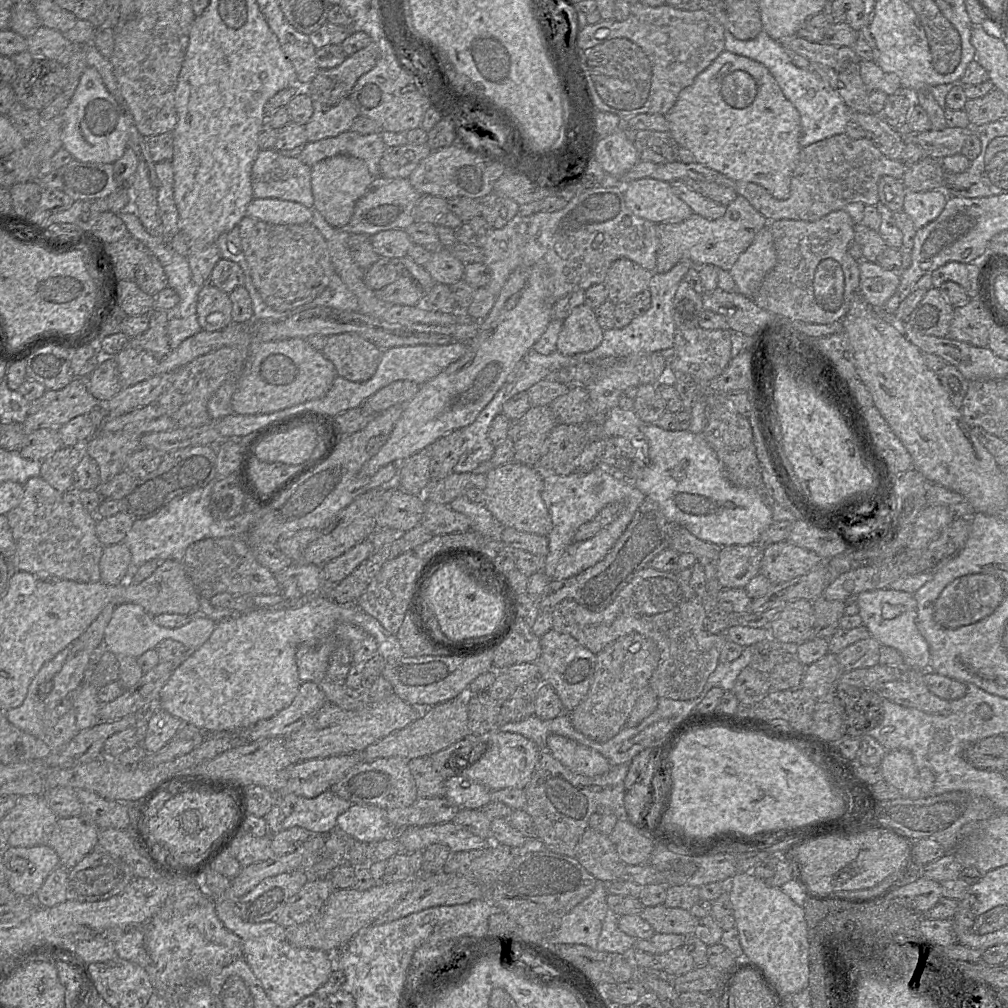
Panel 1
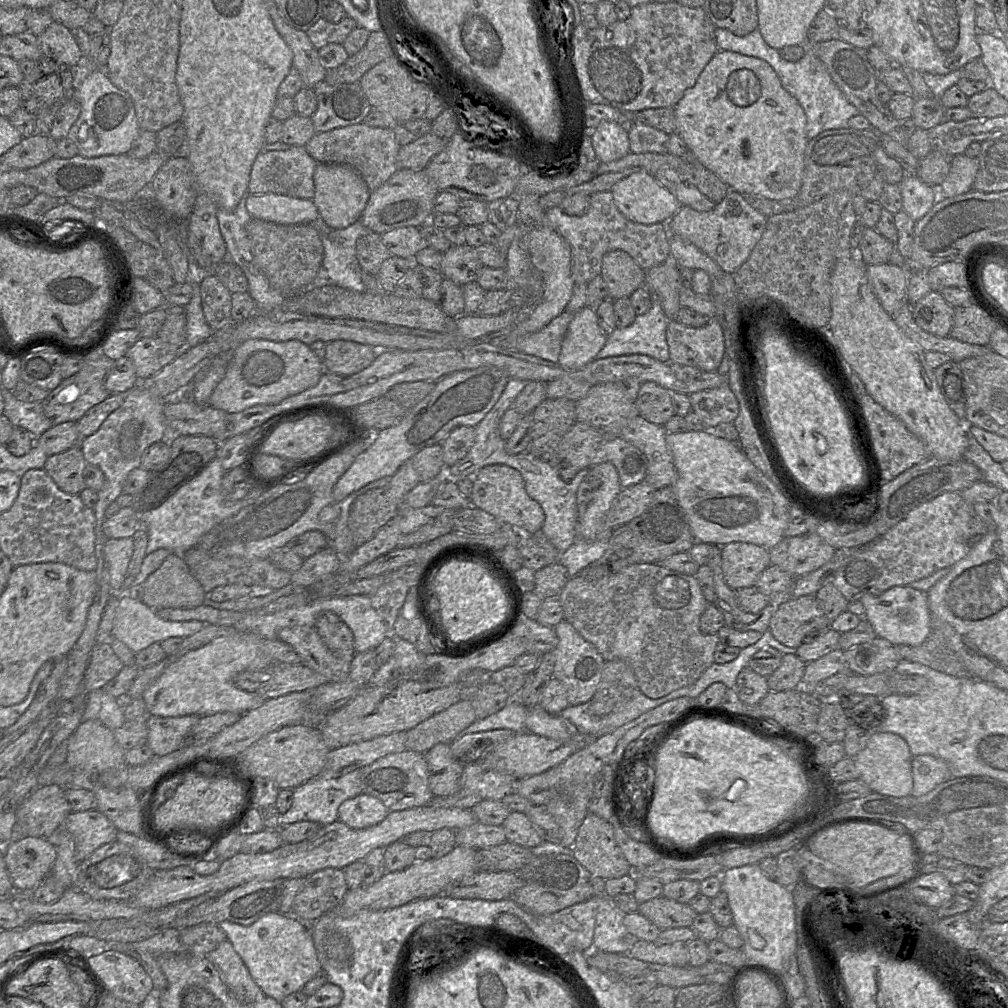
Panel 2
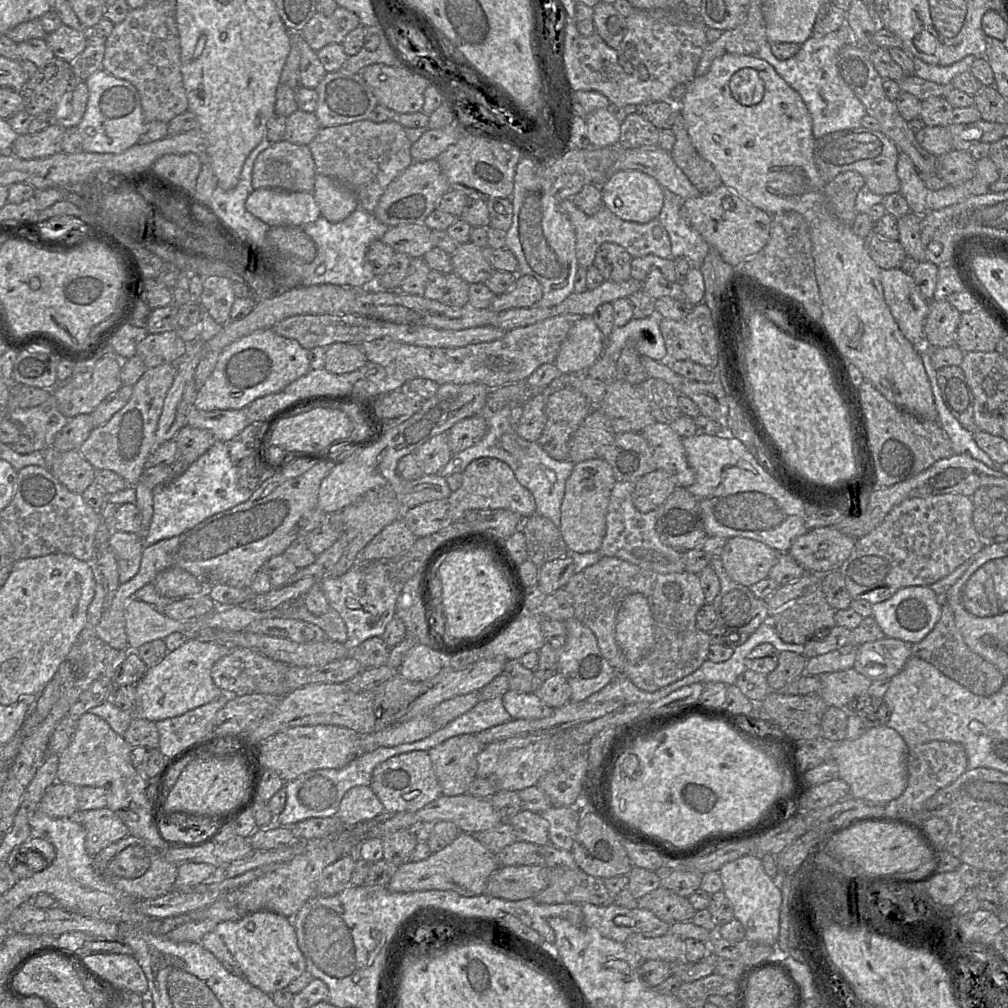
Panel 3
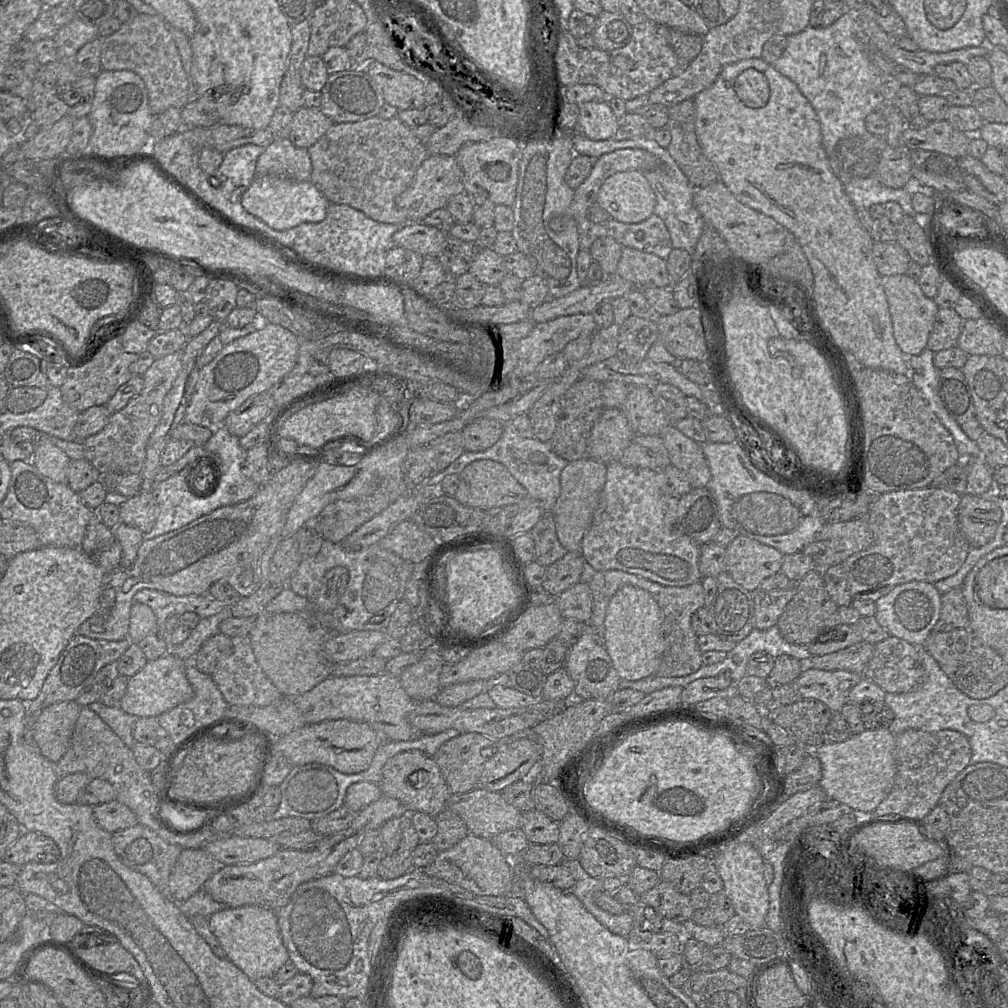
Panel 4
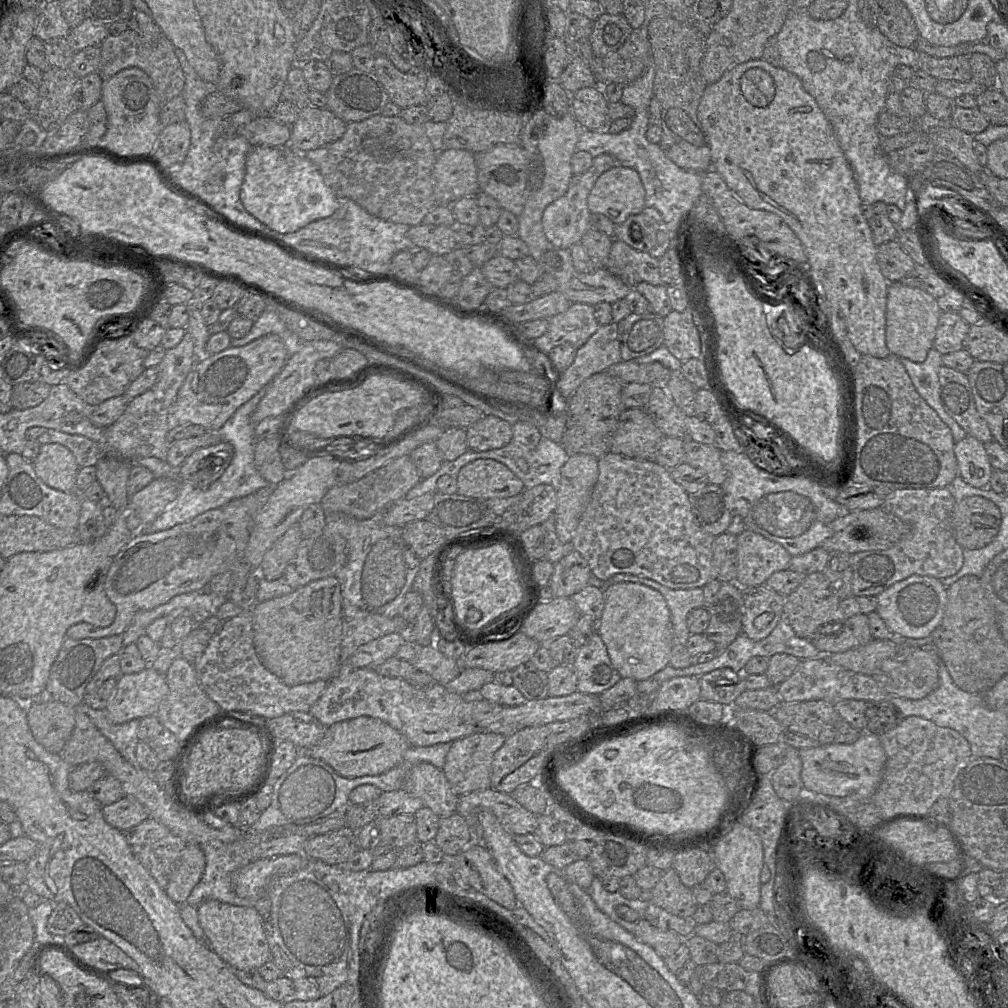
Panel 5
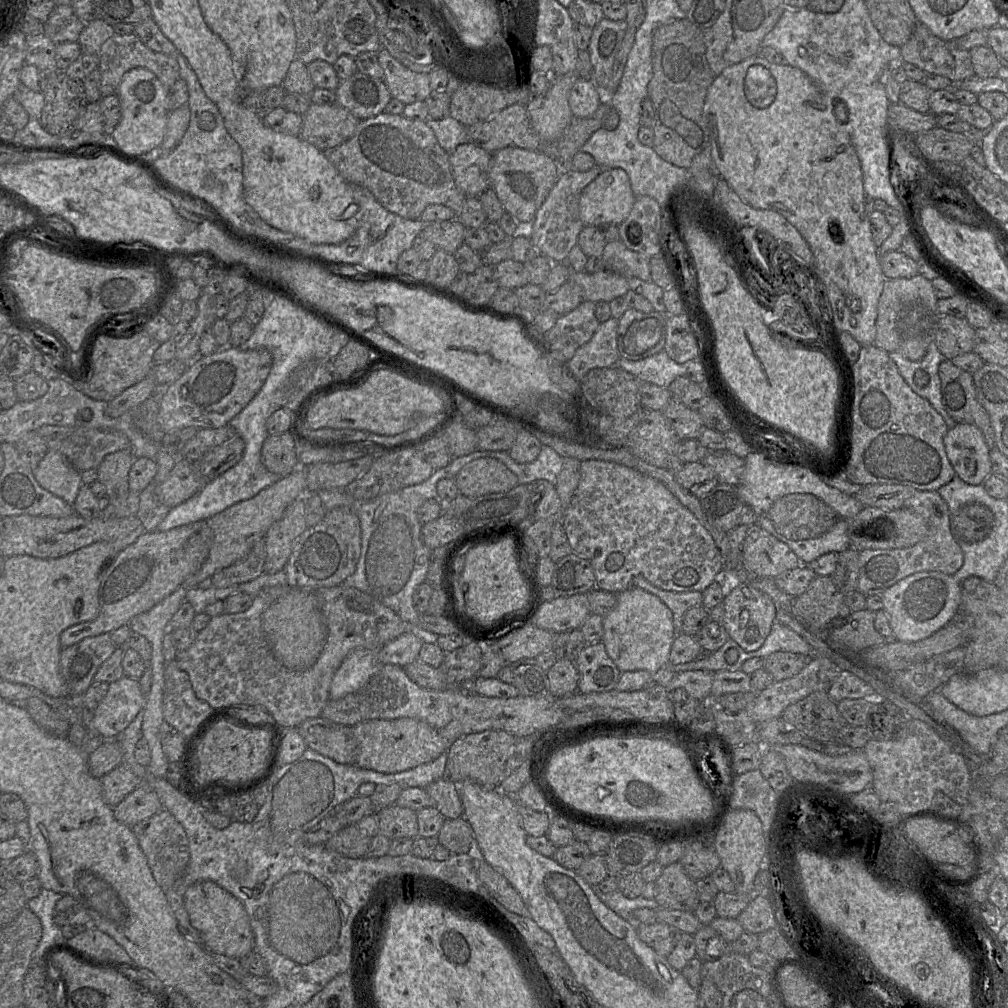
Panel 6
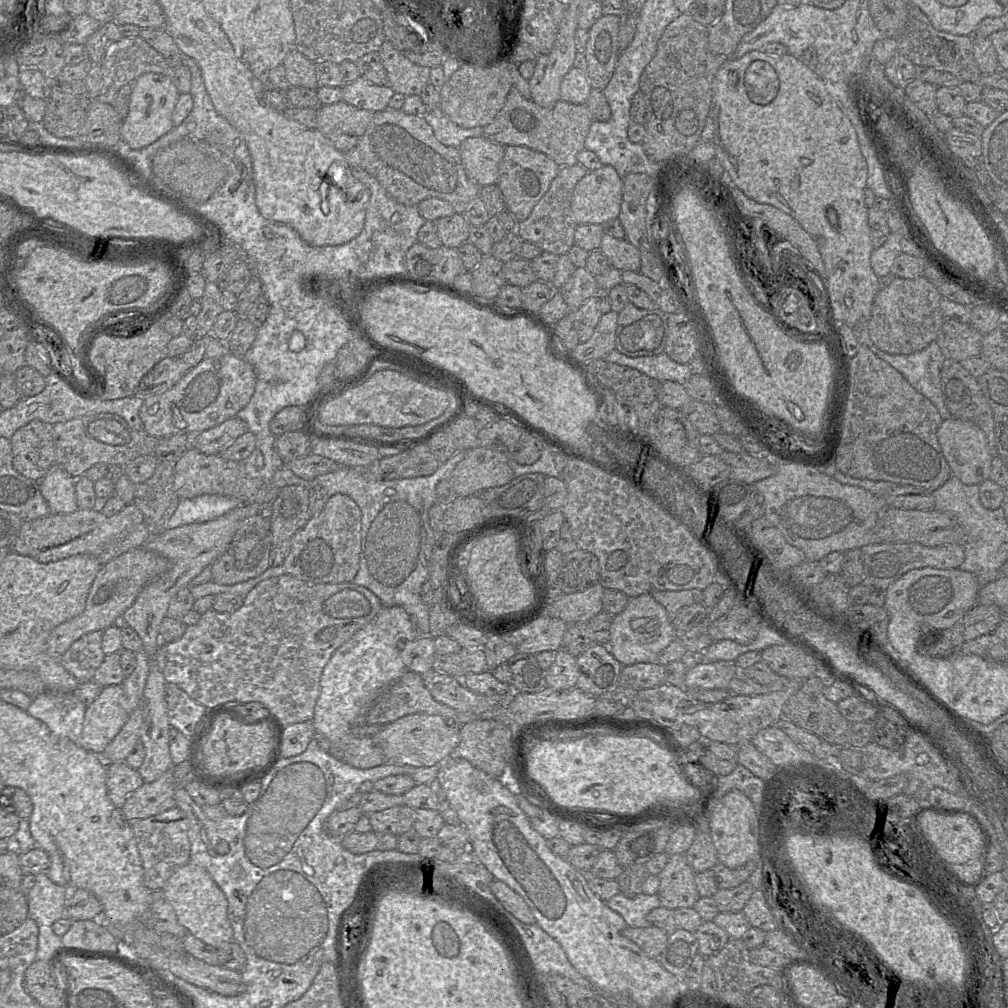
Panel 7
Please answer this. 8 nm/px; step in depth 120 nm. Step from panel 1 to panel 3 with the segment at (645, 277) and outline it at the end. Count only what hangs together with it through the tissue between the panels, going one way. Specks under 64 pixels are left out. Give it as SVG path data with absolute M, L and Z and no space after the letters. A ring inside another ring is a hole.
M606 242L598 248L594 265L605 280L622 282L631 278L632 256L620 245Z

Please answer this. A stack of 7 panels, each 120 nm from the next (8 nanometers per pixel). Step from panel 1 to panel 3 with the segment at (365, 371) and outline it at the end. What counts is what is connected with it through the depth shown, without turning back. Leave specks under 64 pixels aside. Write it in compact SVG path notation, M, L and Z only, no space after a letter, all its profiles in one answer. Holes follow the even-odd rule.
M337 342L326 347L325 369L334 374L354 372L368 362L358 345Z

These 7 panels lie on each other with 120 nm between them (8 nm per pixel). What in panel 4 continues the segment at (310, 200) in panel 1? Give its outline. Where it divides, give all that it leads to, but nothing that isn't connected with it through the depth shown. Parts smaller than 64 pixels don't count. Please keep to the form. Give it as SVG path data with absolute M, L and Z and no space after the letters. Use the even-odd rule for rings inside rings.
M275 139L259 156L256 172L257 175L309 181L312 174L311 158L307 149L296 147L289 139Z

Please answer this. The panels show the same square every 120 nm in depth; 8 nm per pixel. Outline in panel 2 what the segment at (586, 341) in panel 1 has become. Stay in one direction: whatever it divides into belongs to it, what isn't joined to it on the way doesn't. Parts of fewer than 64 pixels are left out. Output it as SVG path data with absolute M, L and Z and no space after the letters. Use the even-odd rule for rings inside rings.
M586 305L573 315L564 335L557 363L566 369L585 366L595 359L606 338L594 308Z

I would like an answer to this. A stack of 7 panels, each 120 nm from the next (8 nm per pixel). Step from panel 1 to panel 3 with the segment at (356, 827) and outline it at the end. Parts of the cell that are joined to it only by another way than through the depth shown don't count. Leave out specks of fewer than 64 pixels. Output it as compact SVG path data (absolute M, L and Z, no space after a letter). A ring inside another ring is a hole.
M355 786L343 796L336 815L346 827L372 820L384 807L370 786Z

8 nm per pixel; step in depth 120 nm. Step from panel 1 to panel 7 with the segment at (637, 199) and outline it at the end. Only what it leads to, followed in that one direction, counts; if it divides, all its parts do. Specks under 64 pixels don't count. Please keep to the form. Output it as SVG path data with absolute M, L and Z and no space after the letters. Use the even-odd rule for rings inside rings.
M610 165L589 171L575 186L571 212L577 225L604 225L617 219L623 196L623 178Z

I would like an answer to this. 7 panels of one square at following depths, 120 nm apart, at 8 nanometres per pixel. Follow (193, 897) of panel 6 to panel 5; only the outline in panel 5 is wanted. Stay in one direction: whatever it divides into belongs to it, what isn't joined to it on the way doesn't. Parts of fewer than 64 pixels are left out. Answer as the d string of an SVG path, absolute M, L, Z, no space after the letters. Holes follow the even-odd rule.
M187 844L172 865L168 886L168 897L176 904L186 904L194 887L205 871L206 859L199 845ZM217 900L203 902L198 908L198 920L208 939L208 946L229 966L239 970L257 970L271 961L271 952L264 932L260 914L253 907L234 906Z

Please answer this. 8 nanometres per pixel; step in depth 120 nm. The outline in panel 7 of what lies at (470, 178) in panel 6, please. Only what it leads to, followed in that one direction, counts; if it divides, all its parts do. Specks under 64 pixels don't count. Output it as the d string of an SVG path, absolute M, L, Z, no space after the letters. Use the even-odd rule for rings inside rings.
M484 136L465 139L459 151L467 175L480 187L497 184L505 147Z

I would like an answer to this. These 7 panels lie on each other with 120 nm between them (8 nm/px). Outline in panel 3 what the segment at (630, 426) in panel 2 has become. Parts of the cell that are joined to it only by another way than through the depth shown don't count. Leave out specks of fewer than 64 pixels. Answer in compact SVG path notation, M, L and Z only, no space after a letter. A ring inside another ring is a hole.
M654 422L641 432L649 444L657 469L669 473L677 486L689 487L696 475L688 464L682 437L670 424Z

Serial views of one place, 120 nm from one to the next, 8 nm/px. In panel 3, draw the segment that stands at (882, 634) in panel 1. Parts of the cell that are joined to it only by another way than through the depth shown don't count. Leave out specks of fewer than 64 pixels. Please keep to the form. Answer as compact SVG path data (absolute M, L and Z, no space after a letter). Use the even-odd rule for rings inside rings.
M928 586L900 588L889 599L872 606L872 616L889 638L899 639L910 645L920 642L934 628L941 614L942 598Z

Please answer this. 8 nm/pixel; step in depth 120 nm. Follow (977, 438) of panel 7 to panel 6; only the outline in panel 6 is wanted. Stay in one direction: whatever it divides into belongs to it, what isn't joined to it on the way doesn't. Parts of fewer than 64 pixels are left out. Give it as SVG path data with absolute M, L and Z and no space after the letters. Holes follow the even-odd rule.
M956 424L947 431L944 445L955 475L965 483L981 485L992 473L990 449L978 427Z

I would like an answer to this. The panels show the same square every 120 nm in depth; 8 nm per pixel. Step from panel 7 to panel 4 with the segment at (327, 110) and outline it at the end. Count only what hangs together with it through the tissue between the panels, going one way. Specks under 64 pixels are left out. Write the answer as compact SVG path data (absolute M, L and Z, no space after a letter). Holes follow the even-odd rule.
M300 108L294 113L289 140L299 148L313 146L334 122L320 108Z

